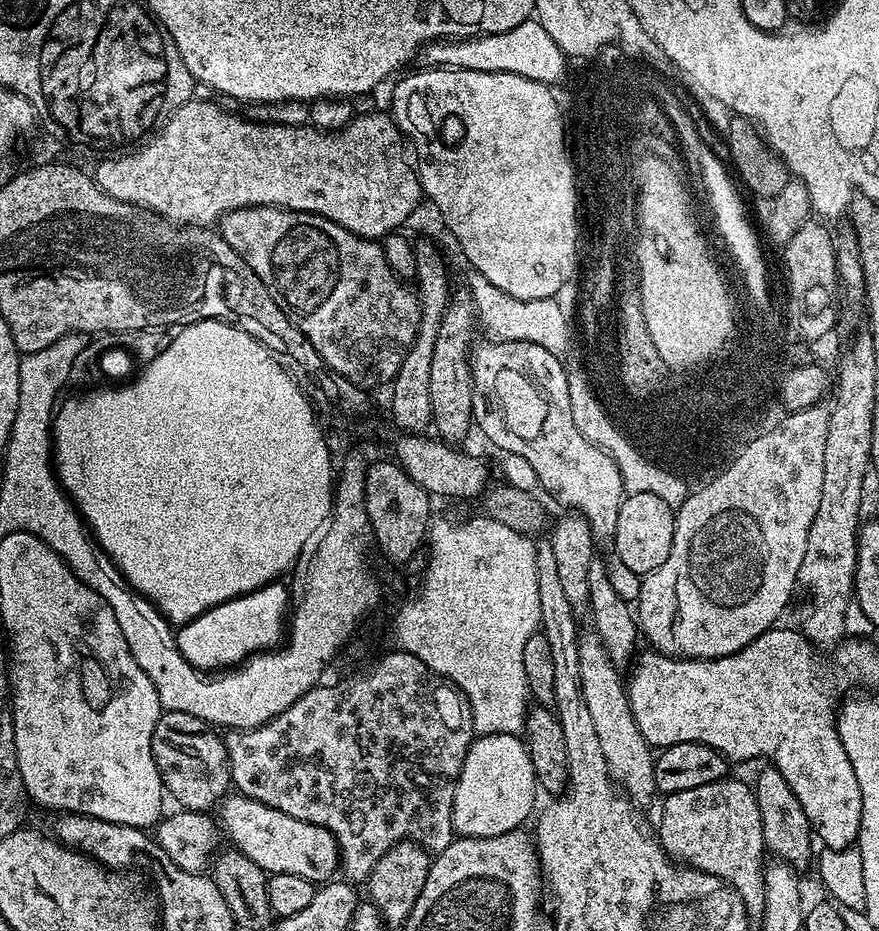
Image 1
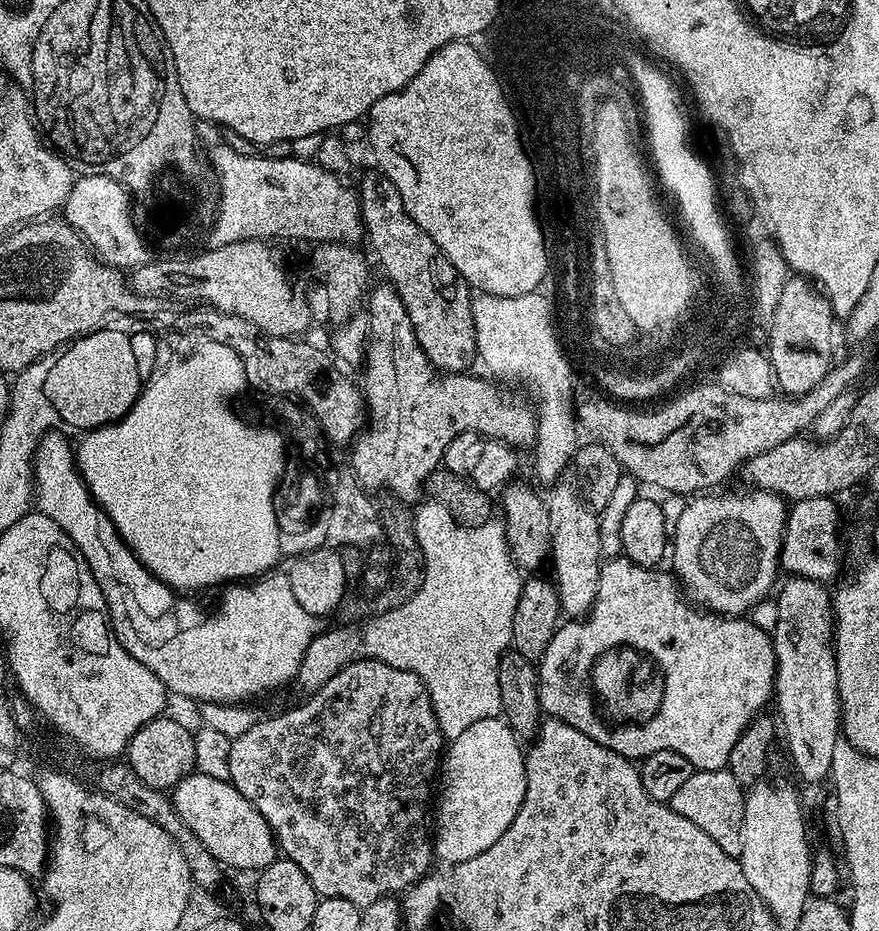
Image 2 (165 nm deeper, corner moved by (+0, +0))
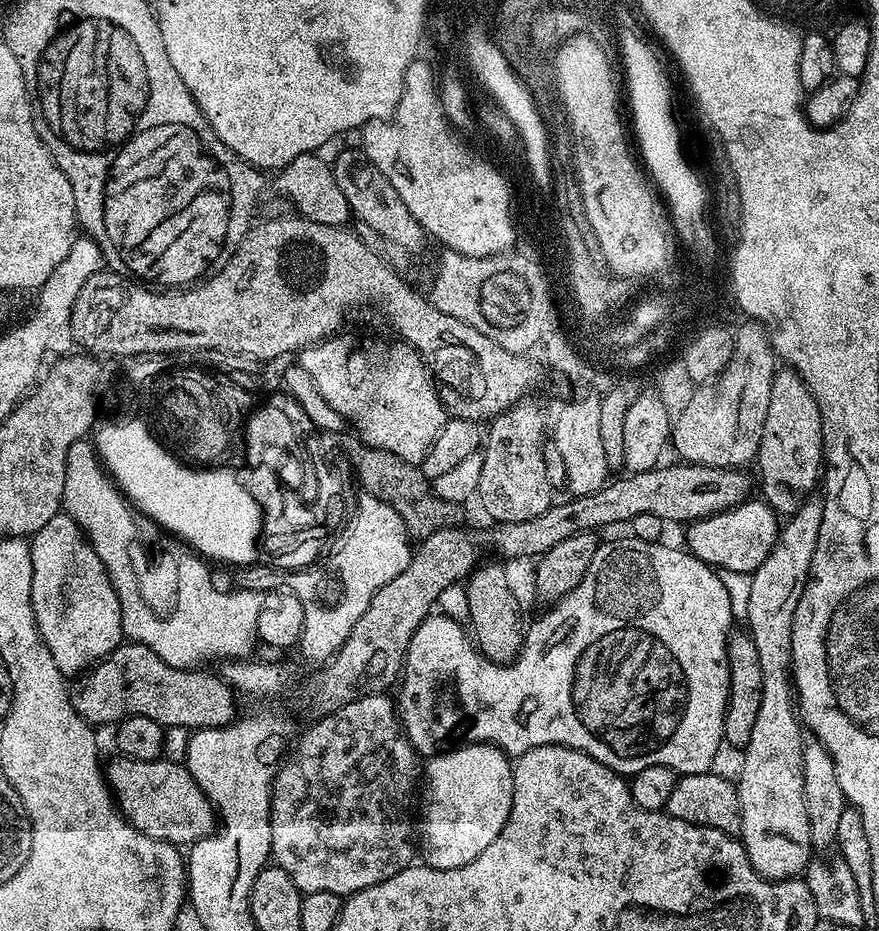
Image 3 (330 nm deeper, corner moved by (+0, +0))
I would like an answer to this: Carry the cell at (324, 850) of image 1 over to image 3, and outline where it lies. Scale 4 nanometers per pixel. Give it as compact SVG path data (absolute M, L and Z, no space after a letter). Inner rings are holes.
M116 758L112 765L107 765L106 779L120 813L142 834L155 840L165 840L168 844L191 846L196 841L212 835L218 827L218 813L206 798L204 791L194 782L183 763L161 758L158 760L129 760Z

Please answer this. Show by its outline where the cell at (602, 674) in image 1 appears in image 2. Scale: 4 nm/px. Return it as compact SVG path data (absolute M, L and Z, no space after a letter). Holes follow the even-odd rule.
M561 478L546 492L546 503L550 514L550 538L552 555L550 568L556 571L554 583L560 598L560 610L565 617L583 618L594 606L598 594L602 557L599 548L600 517L589 508L579 487L568 478Z

